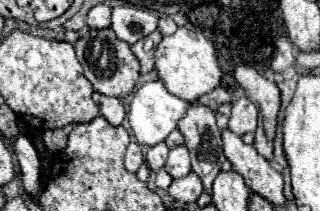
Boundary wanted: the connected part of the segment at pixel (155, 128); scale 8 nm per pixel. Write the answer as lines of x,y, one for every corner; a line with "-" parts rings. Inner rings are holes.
161,80
143,84
135,92
135,96
133,96
131,104
129,104
129,112
127,112
131,130
135,134
135,140
139,144
145,144
145,146
155,146
159,142
165,142
165,138
177,128
177,122
187,114
187,108
189,108
189,104
185,100
169,94

